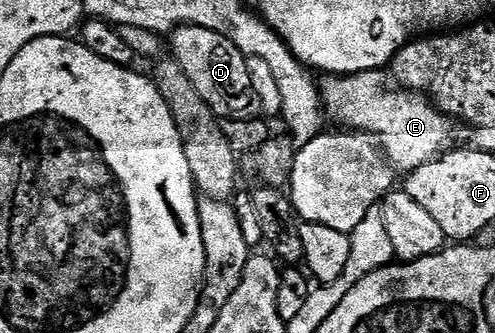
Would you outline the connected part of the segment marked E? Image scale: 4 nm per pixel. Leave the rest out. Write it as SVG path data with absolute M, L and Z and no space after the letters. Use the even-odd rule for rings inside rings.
M385 71L376 72L357 72L355 76L336 76L333 74L325 77L326 81L320 84L320 104L326 112L335 120L335 125L341 126L346 130L355 132L367 132L375 137L381 145L381 149L386 158L390 161L399 173L409 174L432 162L443 152L451 151L454 140L455 121L447 116L445 112L434 107L427 97L401 87L389 88L386 85Z

